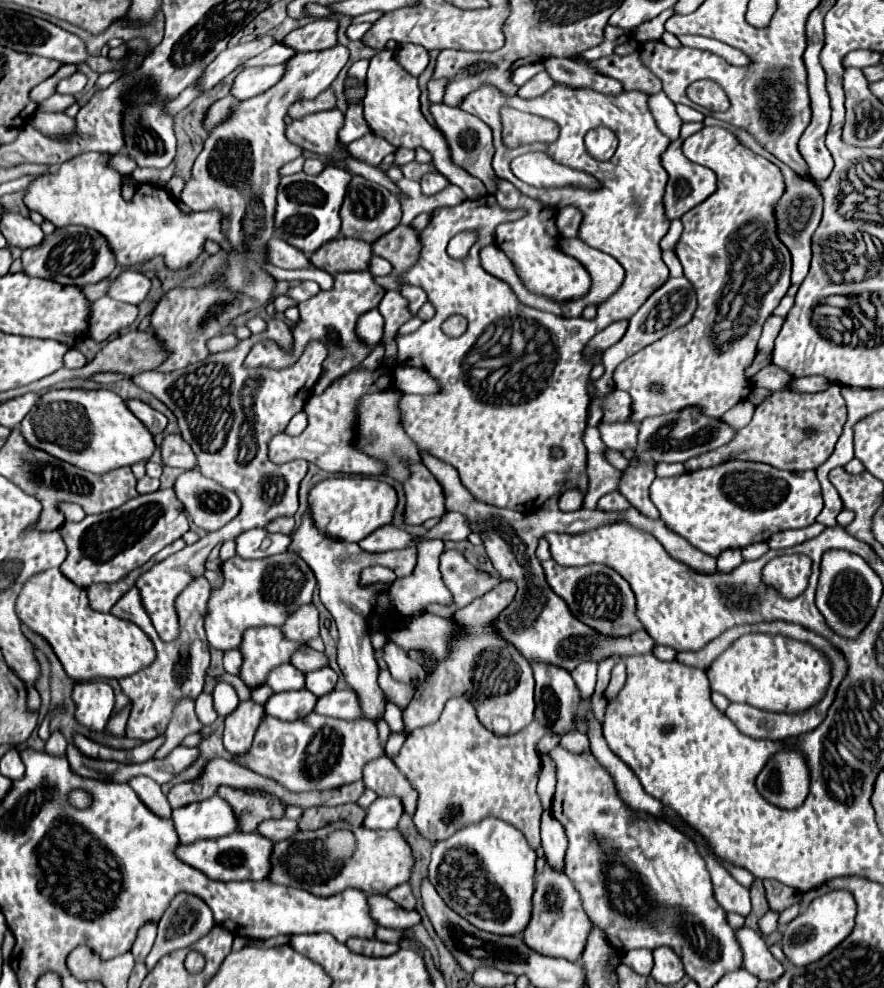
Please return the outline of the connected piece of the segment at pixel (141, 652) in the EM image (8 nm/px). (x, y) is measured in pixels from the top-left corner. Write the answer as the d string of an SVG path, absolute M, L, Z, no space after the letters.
M50 568L42 574L36 574L24 584L16 602L16 612L24 624L28 624L34 632L44 636L52 644L66 674L78 682L94 680L94 678L120 680L124 676L132 676L134 672L140 672L140 668L148 668L148 664L156 660L156 648L152 640L148 640L148 636L140 628L136 628L136 624L132 624L130 620L120 620L112 614L100 614L92 610L89 606L87 591L72 584L58 568Z

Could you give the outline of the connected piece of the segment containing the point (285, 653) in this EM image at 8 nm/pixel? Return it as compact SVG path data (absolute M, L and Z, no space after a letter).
M274 626L248 630L240 646L240 652L244 656L240 678L246 686L264 684L268 672L274 666L288 662L298 646L298 642L286 640L280 628Z

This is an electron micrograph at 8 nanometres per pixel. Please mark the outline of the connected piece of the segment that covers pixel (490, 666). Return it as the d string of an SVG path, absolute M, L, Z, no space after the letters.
M502 580L492 592L476 598L466 608L454 614L464 628L464 634L452 642L450 656L438 664L436 672L416 688L416 694L404 710L404 724L408 730L432 724L438 720L446 700L452 696L466 696L476 708L478 720L494 734L516 734L532 722L534 712L534 678L530 664L502 638L490 632L492 620L514 600L516 582Z

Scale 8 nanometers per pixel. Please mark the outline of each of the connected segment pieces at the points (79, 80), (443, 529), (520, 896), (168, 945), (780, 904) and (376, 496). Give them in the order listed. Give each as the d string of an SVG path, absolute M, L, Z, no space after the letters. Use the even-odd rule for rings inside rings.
M77 71L68 78L64 78L60 84L58 84L58 92L62 94L76 94L83 90L87 83L87 77Z
M446 512L440 518L440 522L432 530L428 530L424 534L422 540L440 538L440 540L454 540L454 542L458 542L458 540L466 540L468 534L470 534L470 528L468 528L466 518L462 514L458 514L458 512Z
M486 818L480 824L462 828L448 840L436 842L436 848L432 848L428 878L436 892L440 894L440 898L472 926L500 936L522 936L524 926L528 926L528 920L532 918L534 860L536 852L526 844L526 838L522 836L520 830L502 820Z
M178 894L172 904L168 906L168 910L164 912L162 920L158 923L157 936L152 947L152 950L146 957L146 966L148 970L152 970L156 966L157 962L166 954L174 952L174 950L180 950L180 948L188 948L194 944L194 940L200 940L204 938L212 928L214 928L215 922L212 920L212 912L208 910L208 906L192 896L192 894ZM170 934L178 934L178 942L170 942Z
M764 880L764 888L766 888L766 898L768 898L768 904L770 904L770 910L782 912L782 910L786 910L788 906L792 906L800 900L798 892L780 884L778 880Z
M328 478L318 482L308 494L308 510L316 528L344 542L360 542L376 528L390 524L396 502L394 488L374 478Z

